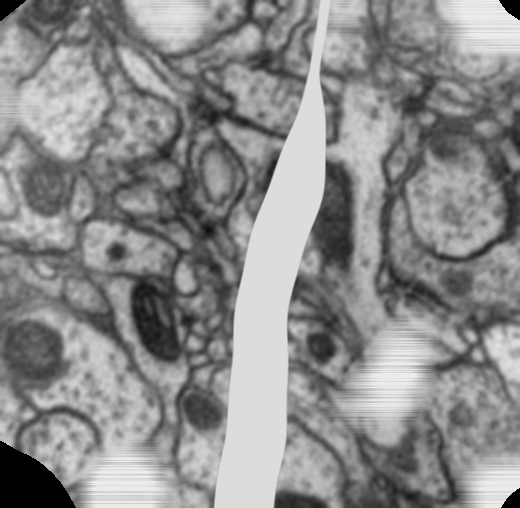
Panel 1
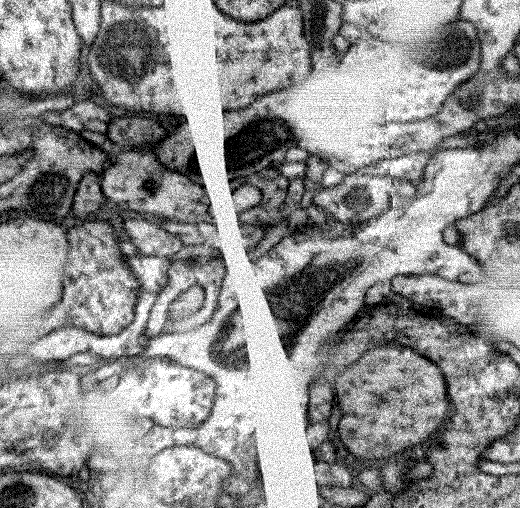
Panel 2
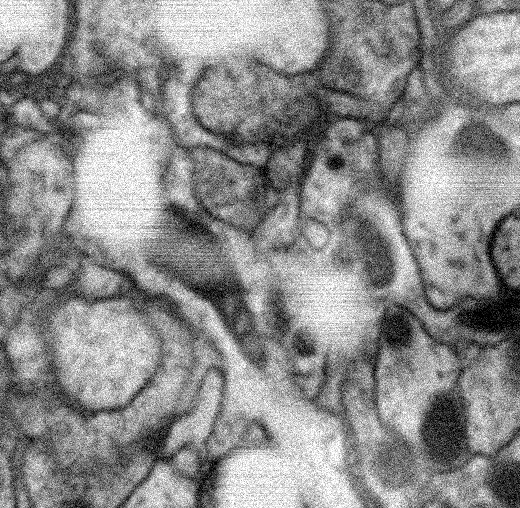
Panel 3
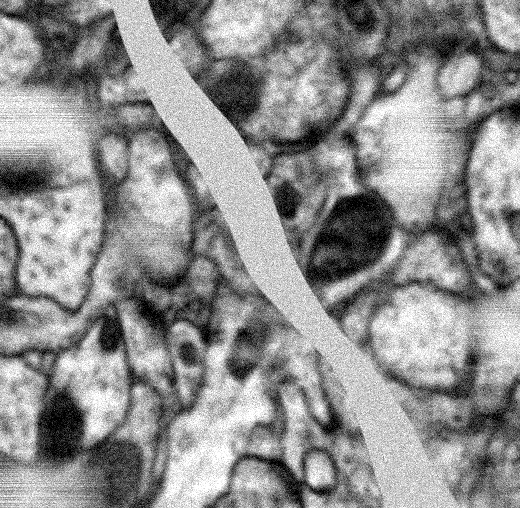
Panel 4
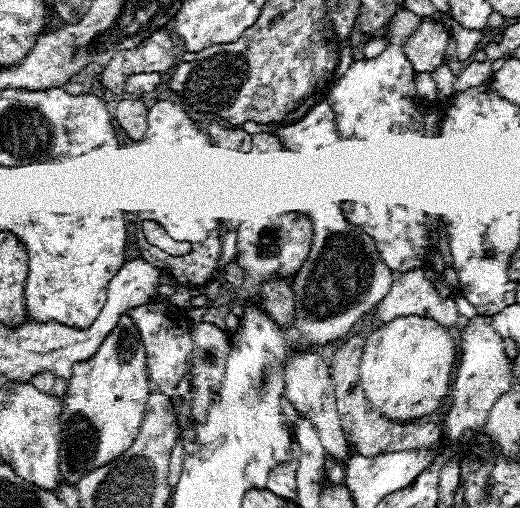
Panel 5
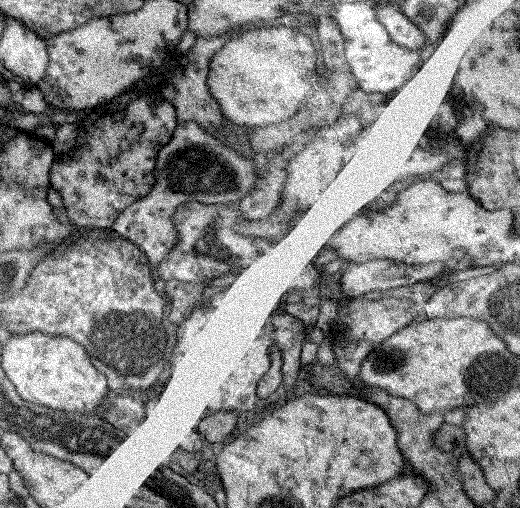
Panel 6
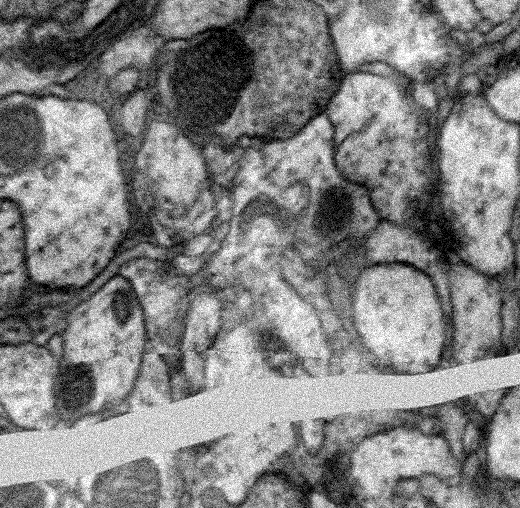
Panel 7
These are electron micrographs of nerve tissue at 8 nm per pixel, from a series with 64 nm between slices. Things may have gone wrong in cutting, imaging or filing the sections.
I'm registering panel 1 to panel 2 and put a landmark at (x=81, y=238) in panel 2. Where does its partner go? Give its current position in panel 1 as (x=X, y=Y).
(x=94, y=168)

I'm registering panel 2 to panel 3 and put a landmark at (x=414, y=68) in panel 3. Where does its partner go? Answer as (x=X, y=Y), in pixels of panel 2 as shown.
(x=45, y=121)

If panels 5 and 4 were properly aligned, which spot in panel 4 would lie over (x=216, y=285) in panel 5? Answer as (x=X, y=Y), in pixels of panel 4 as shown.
(x=187, y=280)

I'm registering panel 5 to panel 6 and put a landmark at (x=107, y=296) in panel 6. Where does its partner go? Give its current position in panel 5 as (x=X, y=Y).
(x=268, y=73)

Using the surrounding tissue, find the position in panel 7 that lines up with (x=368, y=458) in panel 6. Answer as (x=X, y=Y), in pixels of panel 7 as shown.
(x=50, y=255)

